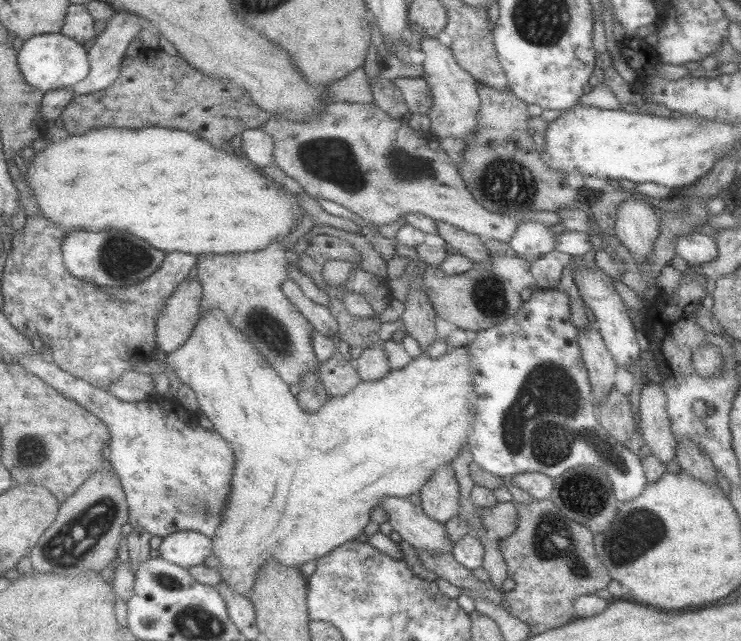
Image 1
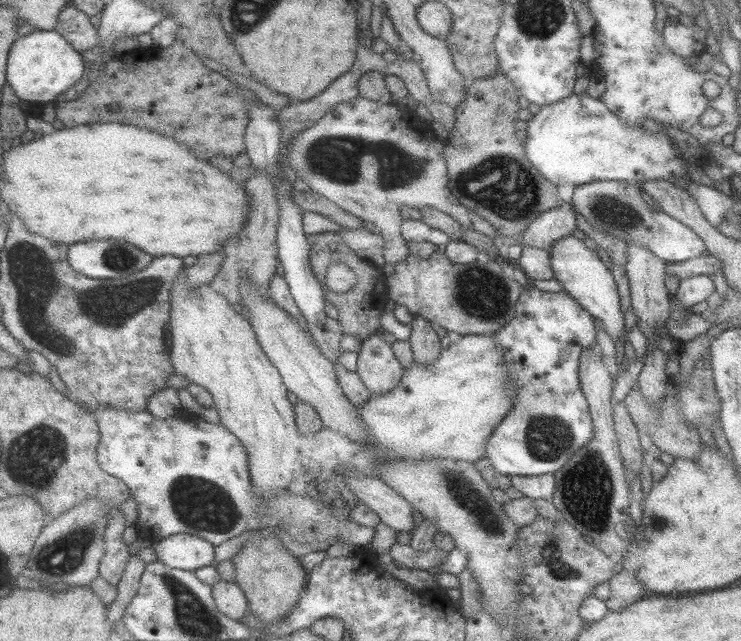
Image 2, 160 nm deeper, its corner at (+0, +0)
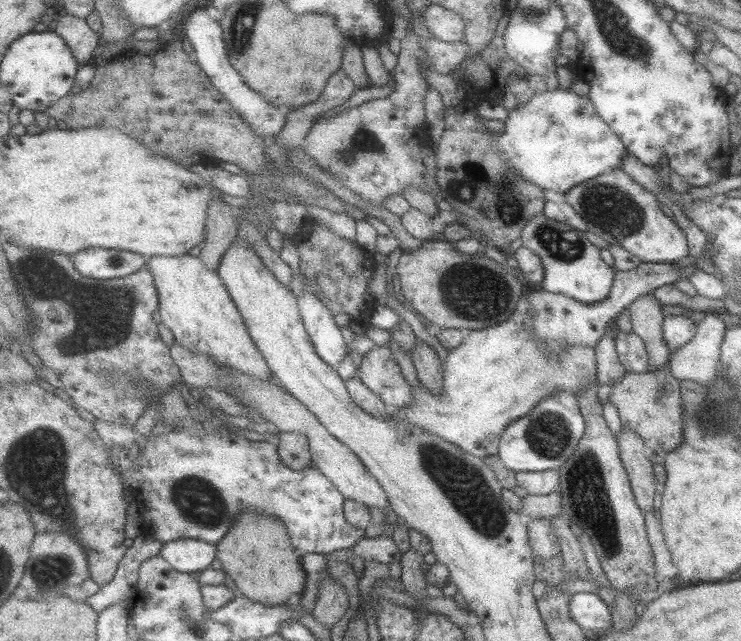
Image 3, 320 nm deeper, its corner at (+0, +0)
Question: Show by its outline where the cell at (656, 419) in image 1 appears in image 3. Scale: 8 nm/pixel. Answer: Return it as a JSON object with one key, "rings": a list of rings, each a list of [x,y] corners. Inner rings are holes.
{"rings":[[[644,294],[639,299],[629,304],[629,321],[632,332],[641,338],[647,353],[647,371],[655,372],[668,363],[671,352],[663,341],[663,314],[662,304],[659,304],[653,296]]]}

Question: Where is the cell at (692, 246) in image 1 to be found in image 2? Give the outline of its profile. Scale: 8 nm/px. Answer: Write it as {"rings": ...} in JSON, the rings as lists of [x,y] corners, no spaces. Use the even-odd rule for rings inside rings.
{"rings":[[[602,180],[576,185],[571,194],[571,206],[588,222],[588,228],[596,228],[619,240],[632,242],[651,251],[653,256],[667,263],[681,262],[701,256],[705,250],[703,241],[687,226],[667,216],[660,210],[652,210],[639,195],[634,182]]]}

